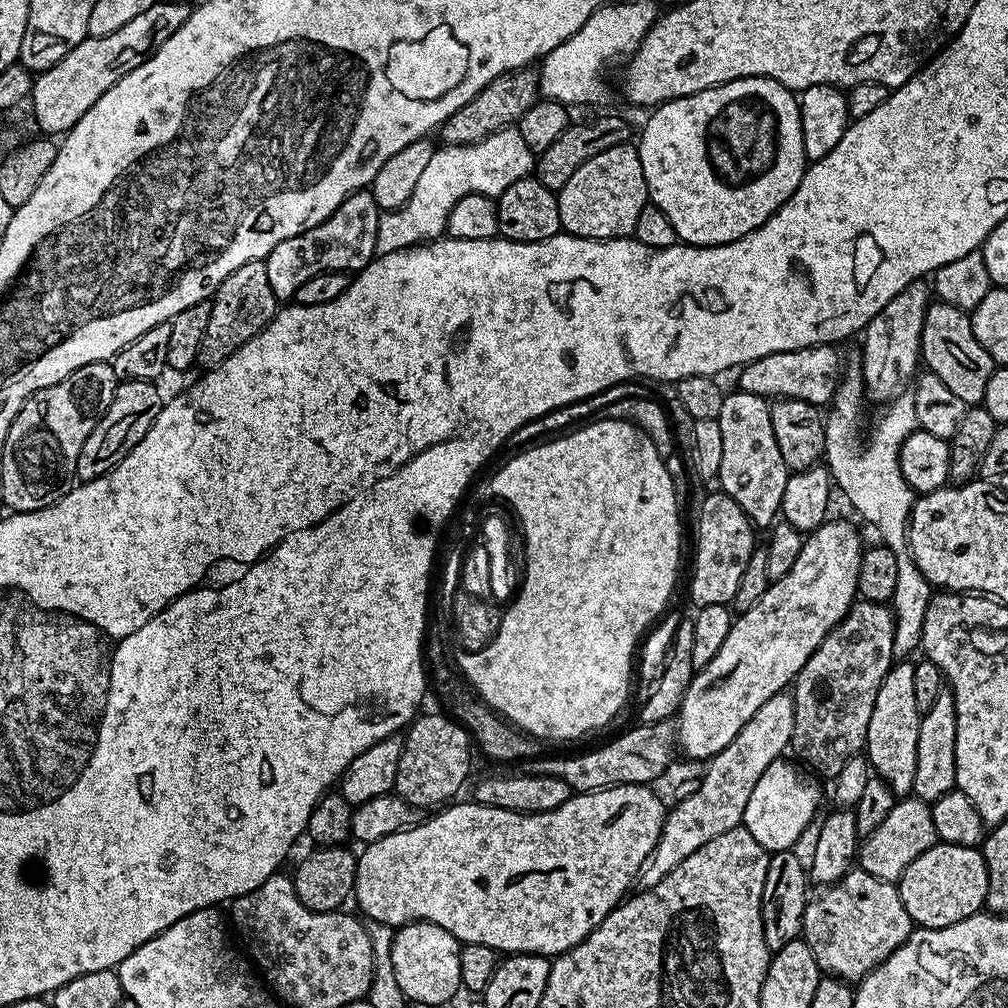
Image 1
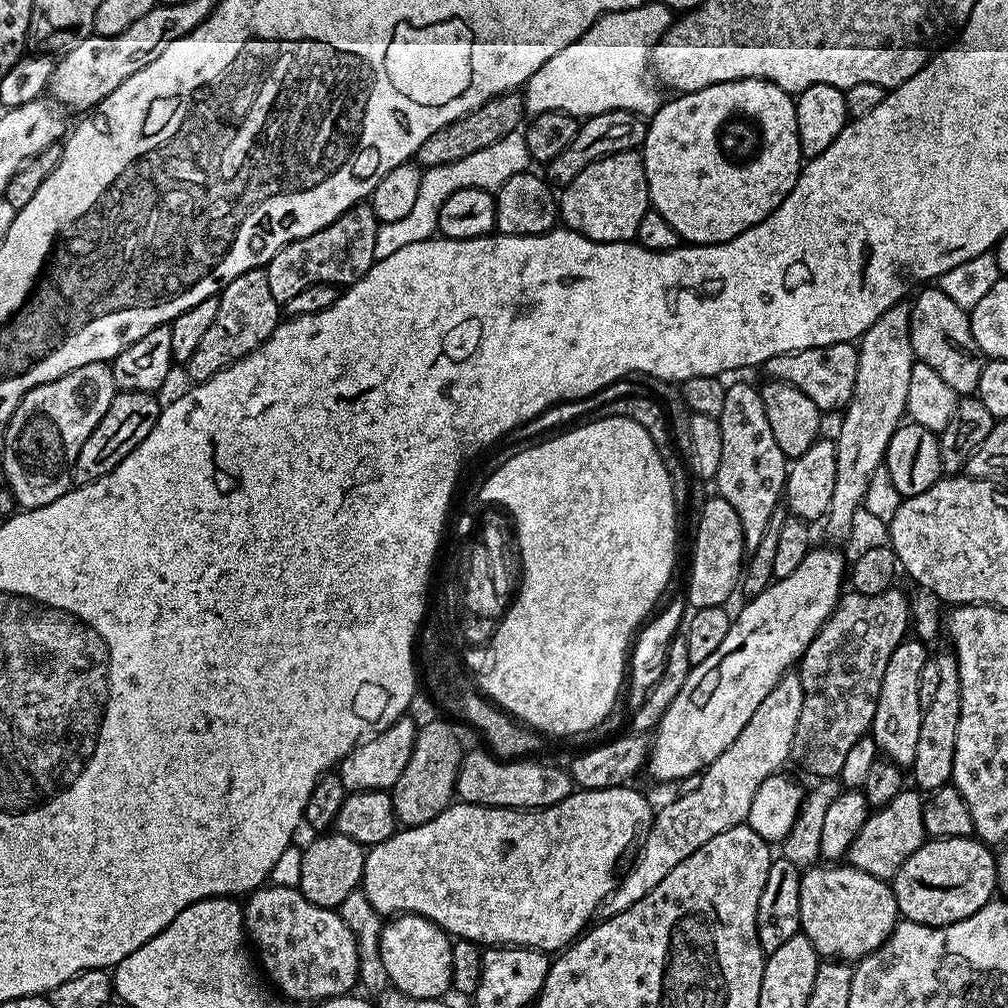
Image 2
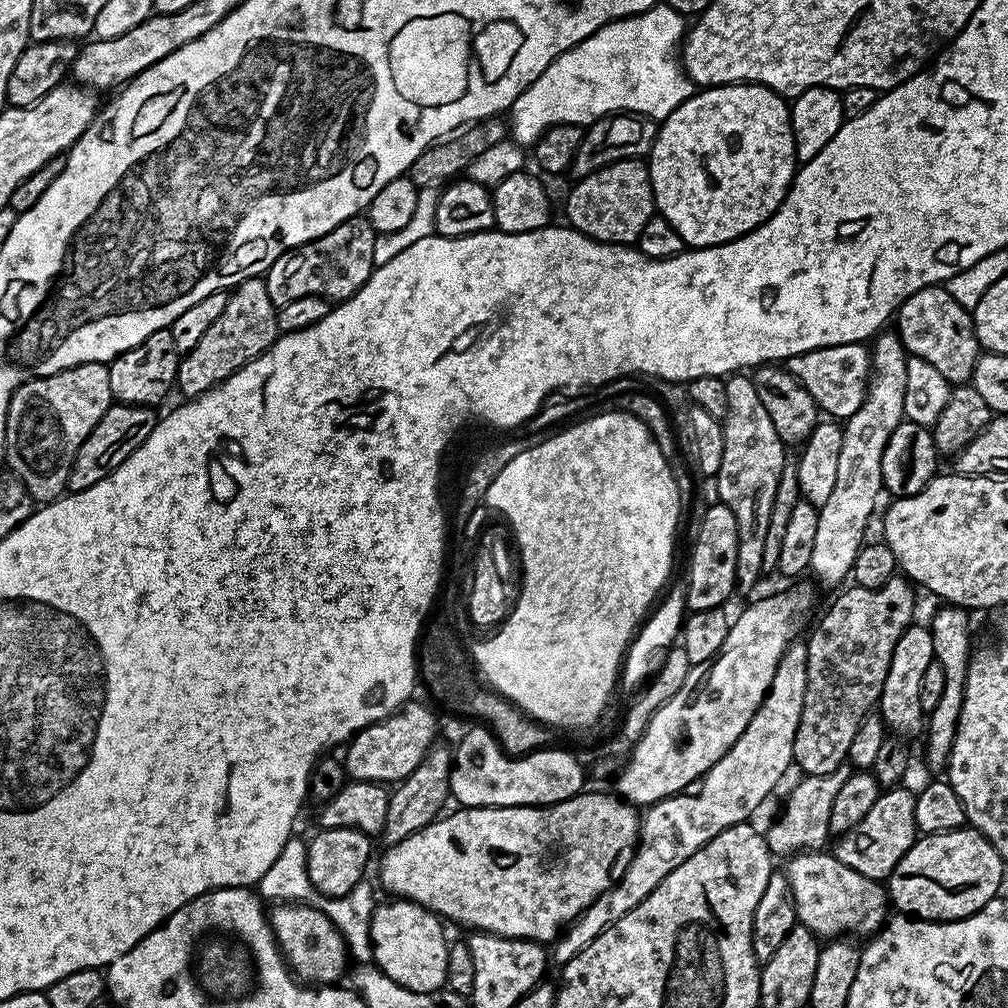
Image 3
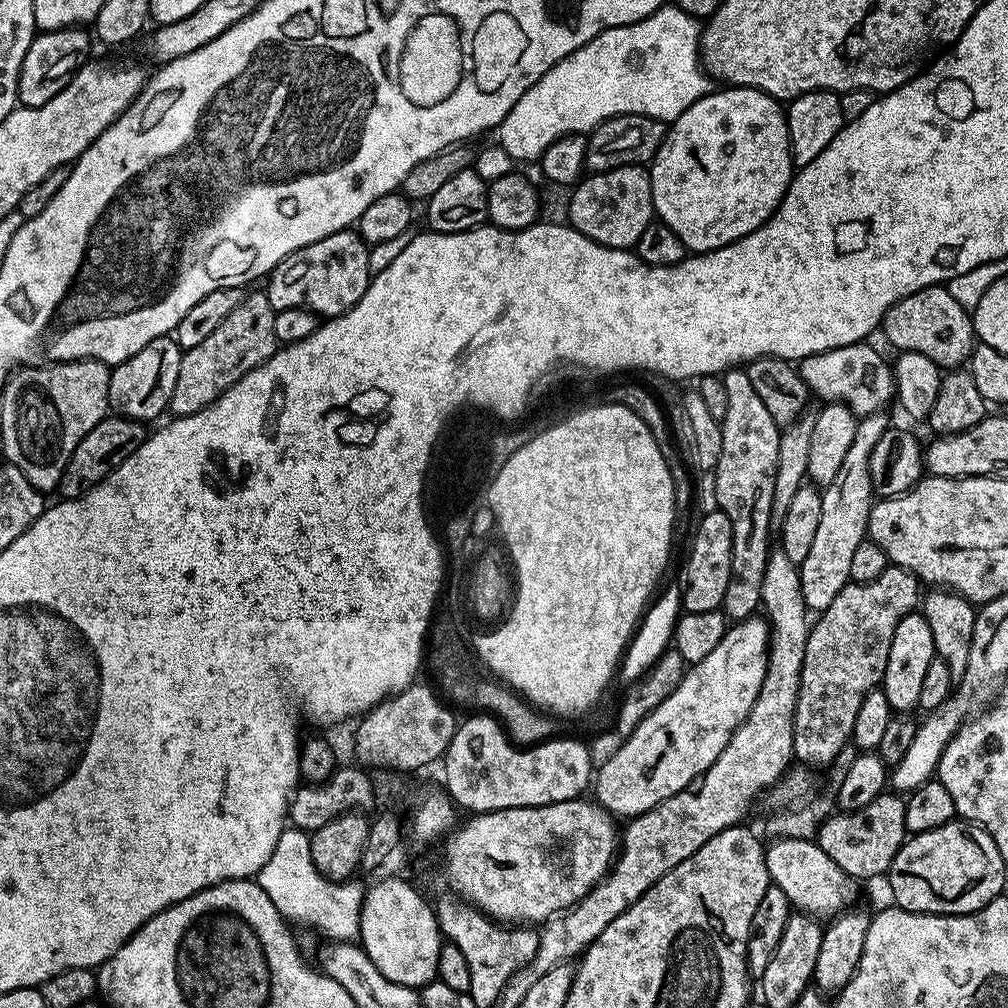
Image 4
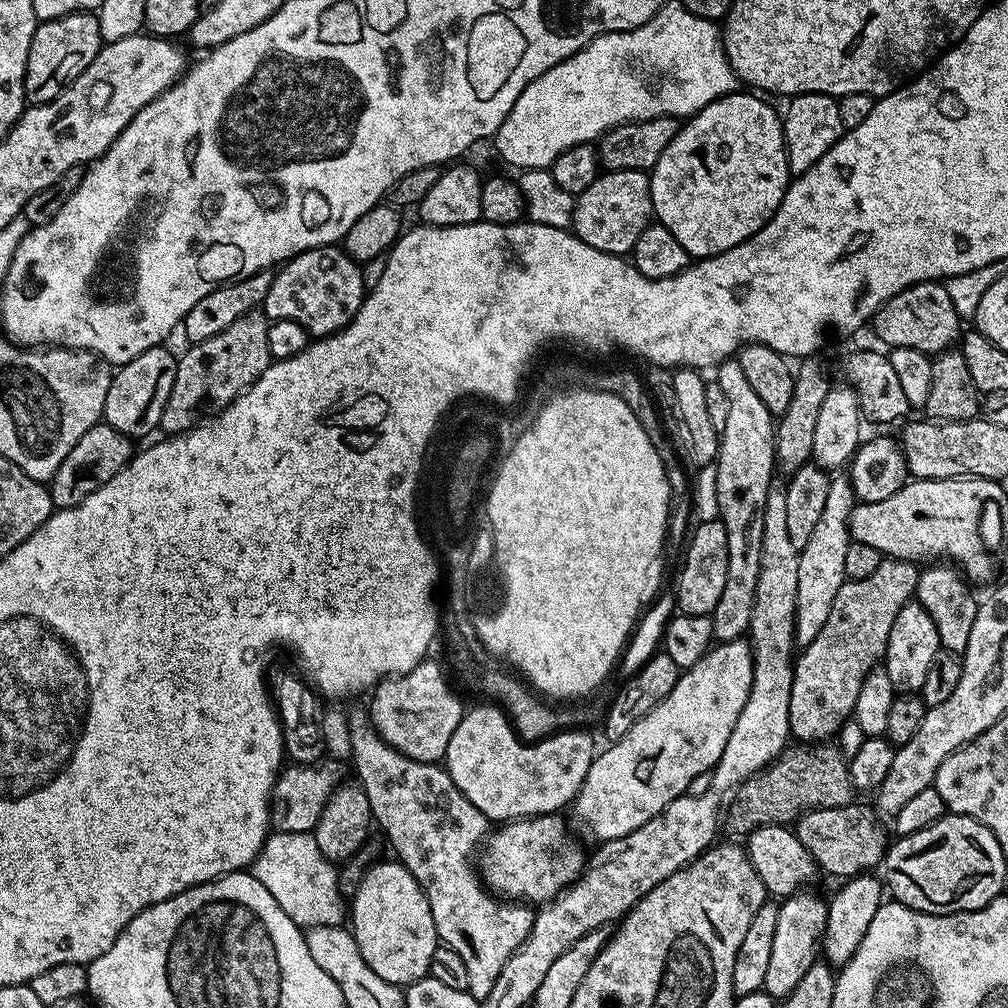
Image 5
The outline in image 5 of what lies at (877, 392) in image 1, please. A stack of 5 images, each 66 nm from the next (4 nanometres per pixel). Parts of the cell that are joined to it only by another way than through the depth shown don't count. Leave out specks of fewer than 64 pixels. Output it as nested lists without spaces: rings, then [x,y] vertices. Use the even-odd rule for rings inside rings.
[[[836,474],[829,479],[830,494],[826,494],[826,507],[822,509],[822,518],[818,518],[818,526],[814,534],[810,534],[810,542],[806,542],[806,546],[799,549],[796,642],[800,646],[818,638],[818,630],[826,626],[826,618],[830,618],[830,606],[834,606],[834,598],[838,598],[838,590],[846,579],[846,550],[850,543],[848,519],[858,501],[852,492],[851,479],[847,475],[840,475],[844,474]]]

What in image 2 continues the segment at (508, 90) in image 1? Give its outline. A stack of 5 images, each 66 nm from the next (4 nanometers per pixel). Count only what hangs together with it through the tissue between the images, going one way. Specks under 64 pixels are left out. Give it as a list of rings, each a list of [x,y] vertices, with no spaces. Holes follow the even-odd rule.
[[[519,91],[506,92],[502,96],[494,97],[493,100],[487,100],[478,110],[468,112],[462,118],[450,122],[450,126],[442,126],[442,130],[430,134],[430,138],[426,138],[422,146],[418,146],[414,157],[415,163],[419,164],[421,169],[425,169],[458,162],[458,158],[466,158],[469,154],[498,142],[498,138],[506,138],[506,134],[517,131],[525,120],[523,95]]]

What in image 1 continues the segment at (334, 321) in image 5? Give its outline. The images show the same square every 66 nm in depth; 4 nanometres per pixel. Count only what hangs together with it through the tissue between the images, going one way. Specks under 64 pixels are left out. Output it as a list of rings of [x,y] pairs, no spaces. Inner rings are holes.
[[[371,191],[352,192],[318,226],[307,228],[294,238],[286,238],[270,250],[264,261],[266,274],[270,277],[270,290],[274,290],[277,301],[288,302],[295,297],[298,286],[323,272],[347,272],[355,274],[376,256],[378,222],[381,218],[378,202],[374,202]]]

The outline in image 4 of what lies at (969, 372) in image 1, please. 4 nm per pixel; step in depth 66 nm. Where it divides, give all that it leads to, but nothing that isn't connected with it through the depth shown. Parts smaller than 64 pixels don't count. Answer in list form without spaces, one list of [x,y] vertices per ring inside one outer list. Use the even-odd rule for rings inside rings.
[[[935,284],[902,298],[884,315],[882,333],[900,352],[926,354],[941,369],[956,370],[969,359],[974,347],[972,317],[951,297],[947,287]]]

